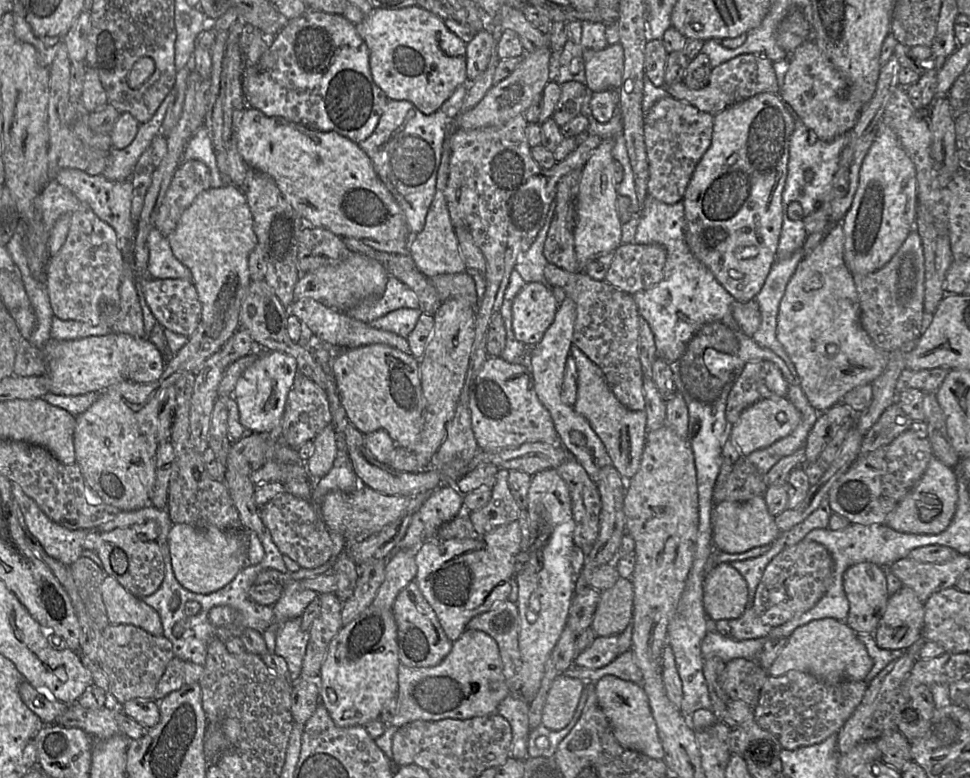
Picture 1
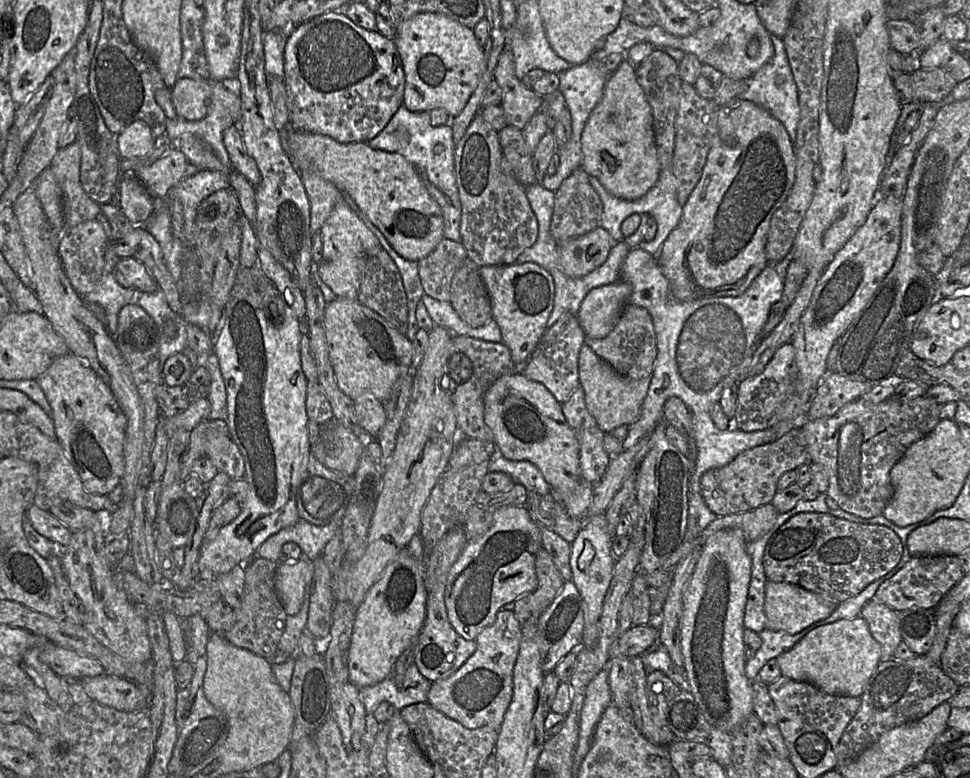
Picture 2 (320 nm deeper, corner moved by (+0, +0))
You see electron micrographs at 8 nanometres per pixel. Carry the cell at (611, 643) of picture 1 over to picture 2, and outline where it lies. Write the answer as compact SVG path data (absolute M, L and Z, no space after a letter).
M655 624L632 626L620 635L609 650L610 659L640 656L645 650L659 642L659 628Z

